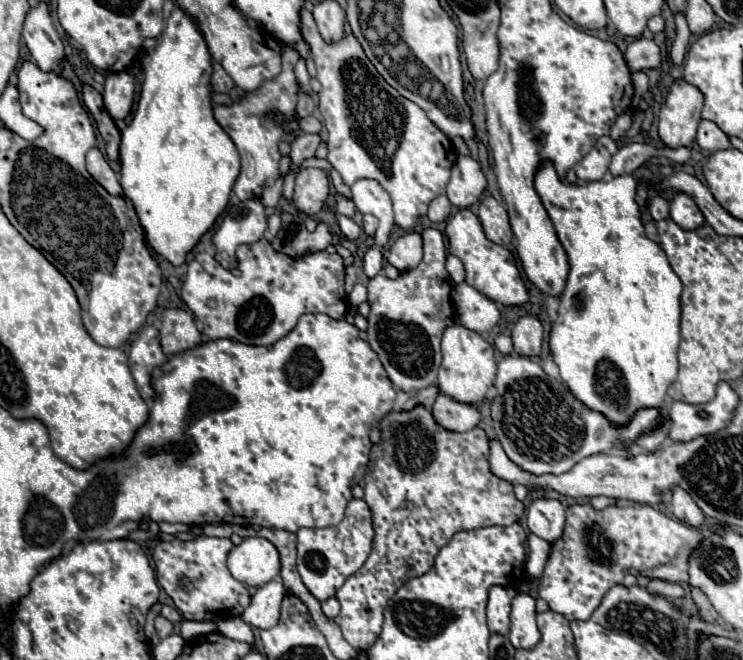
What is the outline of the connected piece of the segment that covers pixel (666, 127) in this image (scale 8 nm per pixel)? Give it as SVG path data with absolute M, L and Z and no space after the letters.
M684 78L672 82L658 116L658 134L668 148L692 146L702 120L702 104L704 94L696 86L688 84Z

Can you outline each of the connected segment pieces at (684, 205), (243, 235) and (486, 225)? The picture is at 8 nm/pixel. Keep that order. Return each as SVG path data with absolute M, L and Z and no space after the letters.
M686 194L674 196L674 200L670 202L669 214L682 230L696 230L704 224L704 214Z
M260 200L238 202L226 208L220 216L218 228L212 236L212 244L218 254L214 254L216 262L222 264L228 272L240 274L236 248L240 244L254 244L266 232L266 212Z
M486 196L478 206L478 220L488 240L500 246L508 246L512 242L512 228L508 222L508 212L502 202L494 200L492 196Z

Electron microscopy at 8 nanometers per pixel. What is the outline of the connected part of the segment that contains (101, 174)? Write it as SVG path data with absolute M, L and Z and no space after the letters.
M98 148L88 150L86 154L86 170L90 172L90 176L106 188L108 194L112 196L122 196L122 186L118 182L118 174L110 168L108 160L104 158L104 154Z

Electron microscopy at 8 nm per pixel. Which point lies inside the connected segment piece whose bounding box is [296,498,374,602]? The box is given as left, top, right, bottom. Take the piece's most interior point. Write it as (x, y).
(326, 557)

